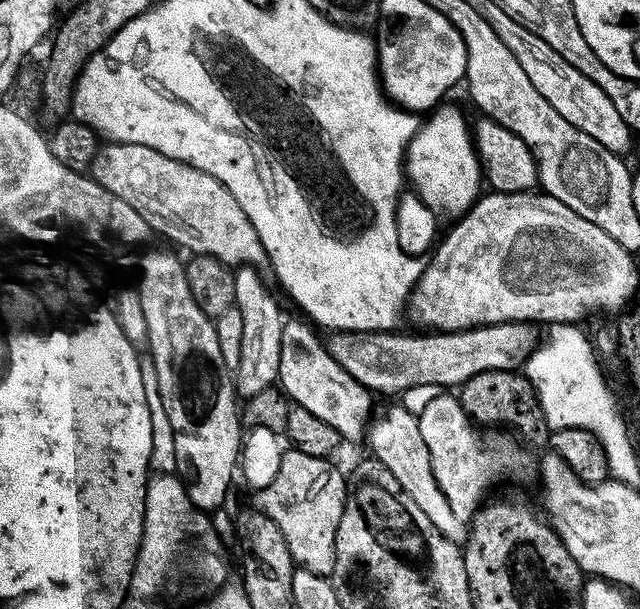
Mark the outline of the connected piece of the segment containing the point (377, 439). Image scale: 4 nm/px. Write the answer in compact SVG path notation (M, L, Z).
M402 406L389 410L385 416L377 415L366 429L366 444L372 447L371 455L380 461L394 478L398 478L398 486L418 502L419 508L426 513L426 518L438 526L438 530L455 544L463 545L468 539L469 525L450 510L450 502L446 502L446 494L442 494L442 486L434 478L434 470L430 466L430 452L426 450L426 442L422 442L422 430L417 413L407 412Z

